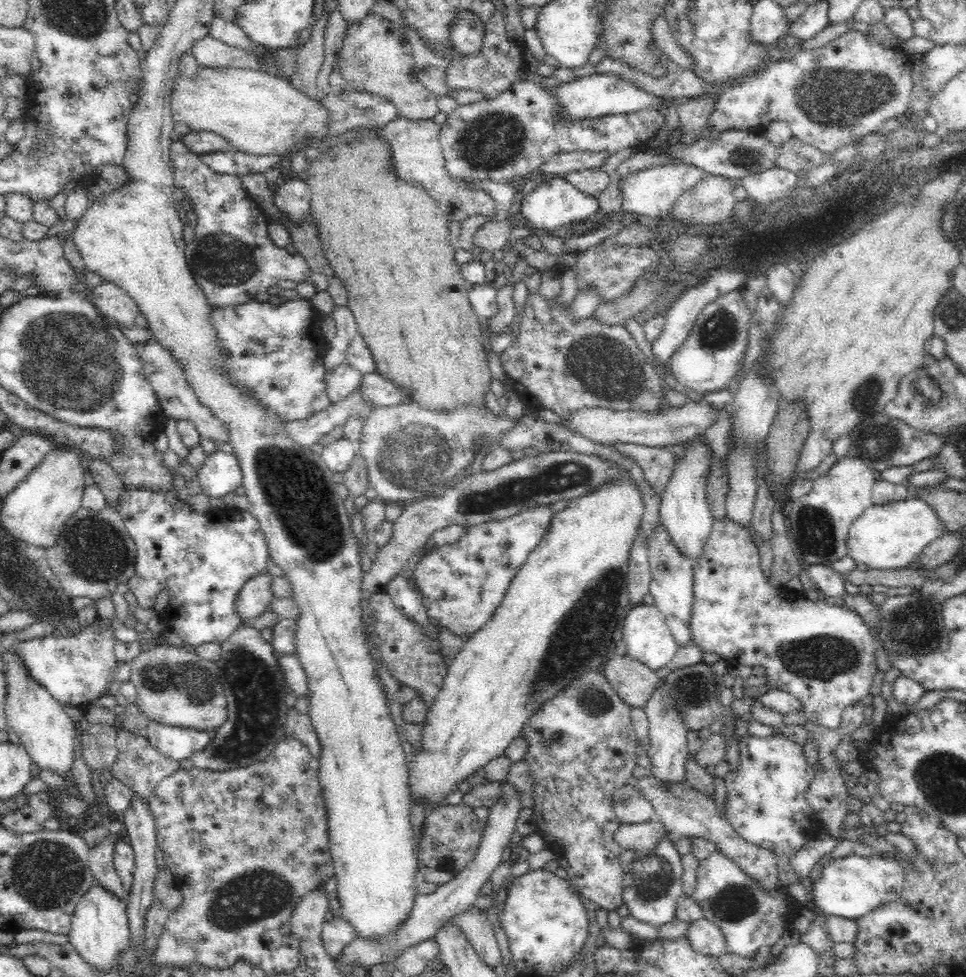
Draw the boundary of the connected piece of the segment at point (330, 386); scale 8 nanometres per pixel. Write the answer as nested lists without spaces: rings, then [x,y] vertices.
[[[340,364],[334,371],[326,371],[324,383],[331,404],[338,404],[359,388],[362,374],[348,364]]]

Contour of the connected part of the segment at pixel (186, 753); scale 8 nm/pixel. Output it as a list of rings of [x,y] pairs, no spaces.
[[[156,721],[148,723],[146,737],[158,752],[177,761],[191,758],[195,752],[204,750],[211,741],[204,730],[170,726]]]

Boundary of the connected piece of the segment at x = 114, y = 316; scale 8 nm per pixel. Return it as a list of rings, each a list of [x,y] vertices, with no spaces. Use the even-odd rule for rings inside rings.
[[[102,280],[100,285],[93,287],[93,302],[104,318],[122,326],[131,327],[140,314],[136,301],[128,296],[117,284]]]

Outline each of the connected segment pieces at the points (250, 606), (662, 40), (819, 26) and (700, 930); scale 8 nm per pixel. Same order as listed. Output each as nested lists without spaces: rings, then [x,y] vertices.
[[[270,574],[254,575],[245,582],[236,596],[234,612],[242,620],[260,616],[269,608],[274,593],[270,589]]]
[[[658,14],[652,22],[650,22],[650,33],[654,43],[661,49],[662,52],[666,53],[678,66],[690,70],[694,59],[690,55],[684,53],[684,49],[678,45],[678,41],[674,39],[672,34],[672,25],[668,15]]]
[[[816,1],[808,5],[806,11],[789,23],[786,34],[799,41],[814,38],[818,32],[824,30],[829,25],[827,10],[827,1]]]
[[[704,917],[689,924],[686,937],[694,951],[720,958],[726,951],[726,938],[724,932]]]

